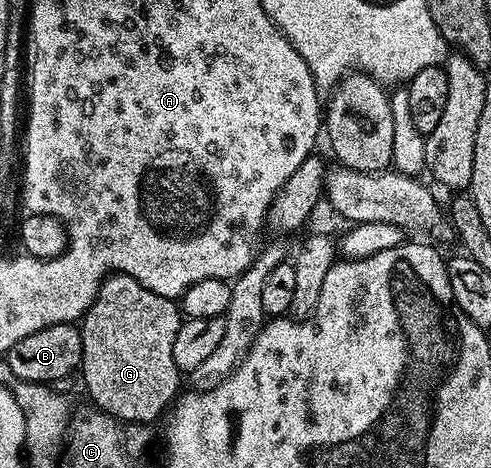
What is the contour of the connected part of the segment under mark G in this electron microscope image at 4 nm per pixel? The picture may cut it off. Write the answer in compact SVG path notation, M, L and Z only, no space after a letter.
M111 273L104 281L102 287L98 290L98 295L94 298L94 303L86 309L85 314L80 319L80 329L82 331L82 364L80 375L82 382L86 385L86 390L90 393L90 398L95 407L101 410L103 414L110 415L111 418L122 424L154 424L154 421L161 419L167 413L168 407L179 397L178 378L180 372L176 368L176 360L172 360L172 344L176 344L176 332L182 327L184 321L180 313L180 306L173 298L165 298L132 280L132 276L127 274Z

